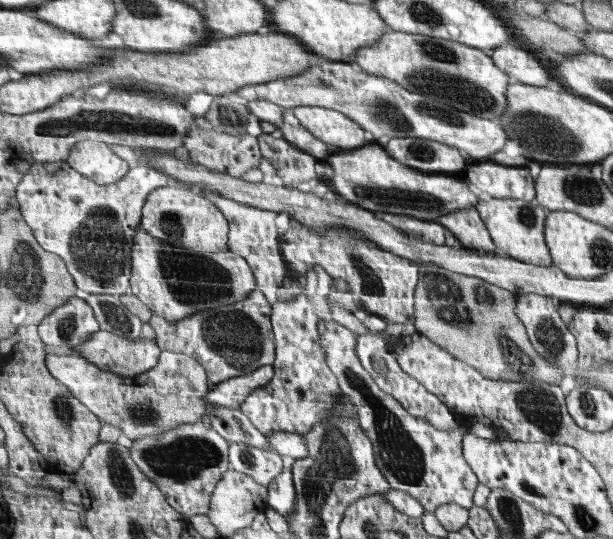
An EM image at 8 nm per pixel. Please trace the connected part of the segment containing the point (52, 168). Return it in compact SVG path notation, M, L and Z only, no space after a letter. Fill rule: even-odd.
M66 161L39 163L33 165L23 175L18 185L17 199L25 221L32 227L34 236L47 251L58 256L70 268L70 274L78 283L82 294L123 295L133 292L131 278L133 273L134 237L141 228L143 208L156 189L165 186L186 186L174 180L170 174L147 165L135 166L122 178L122 182L100 186L86 175L80 174Z

